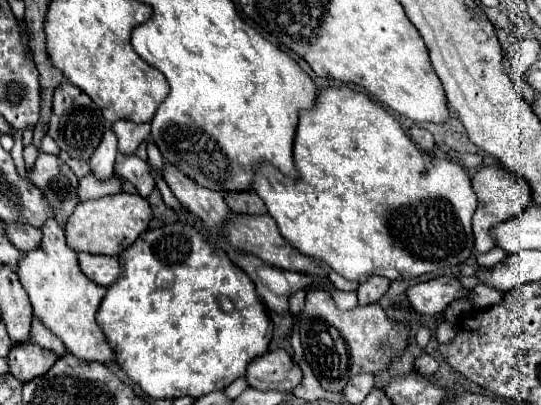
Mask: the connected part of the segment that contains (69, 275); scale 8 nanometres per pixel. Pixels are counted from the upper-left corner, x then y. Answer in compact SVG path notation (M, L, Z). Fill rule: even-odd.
M49 218L43 224L43 246L21 252L17 276L29 294L33 314L67 346L67 350L85 362L111 362L113 350L95 322L95 312L105 296L103 286L95 286L79 268L77 252L65 242L63 228Z

